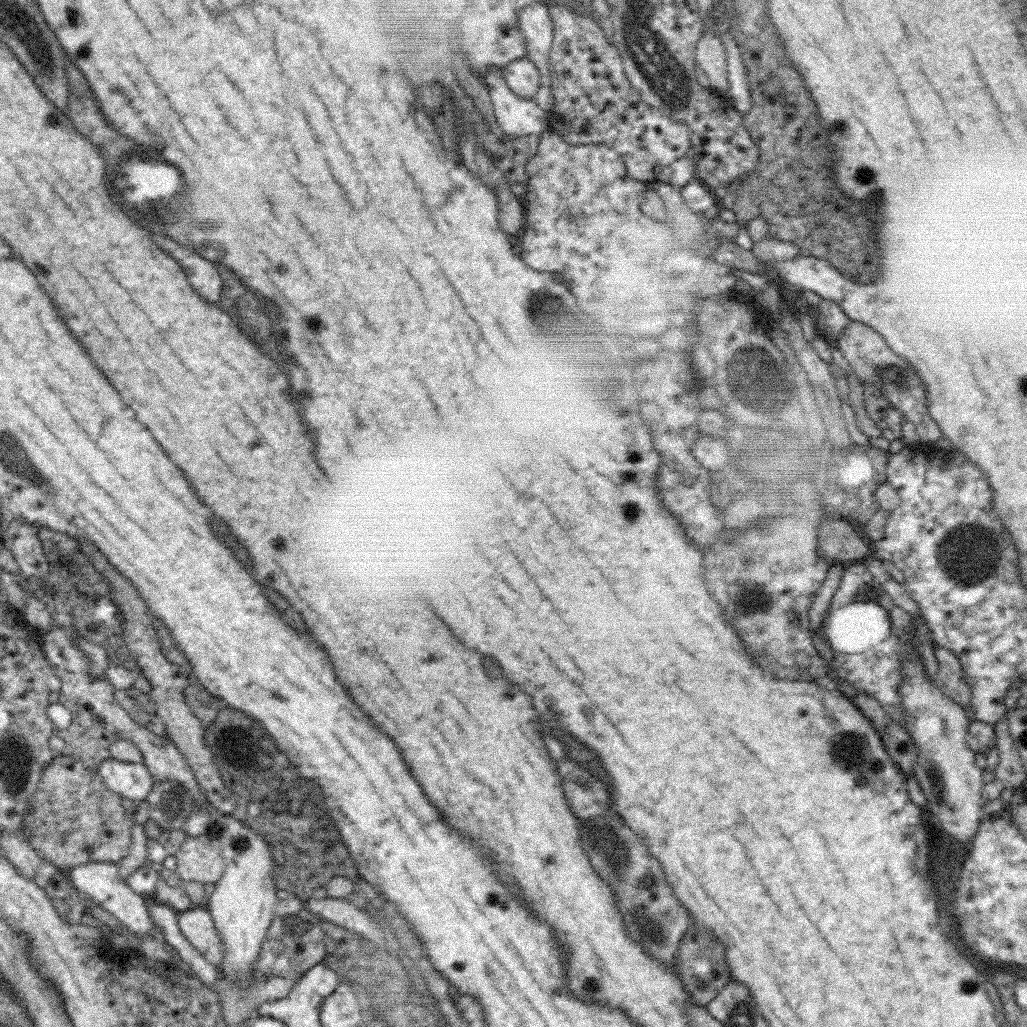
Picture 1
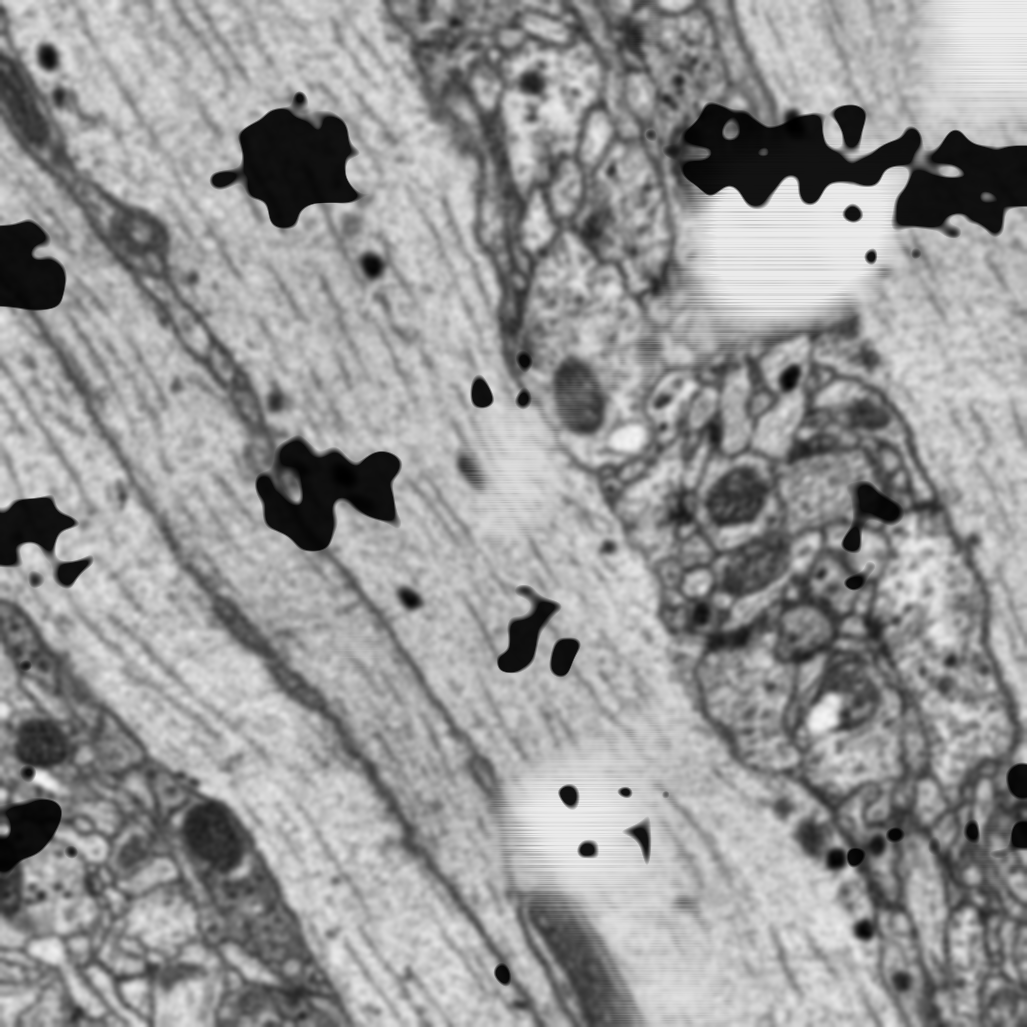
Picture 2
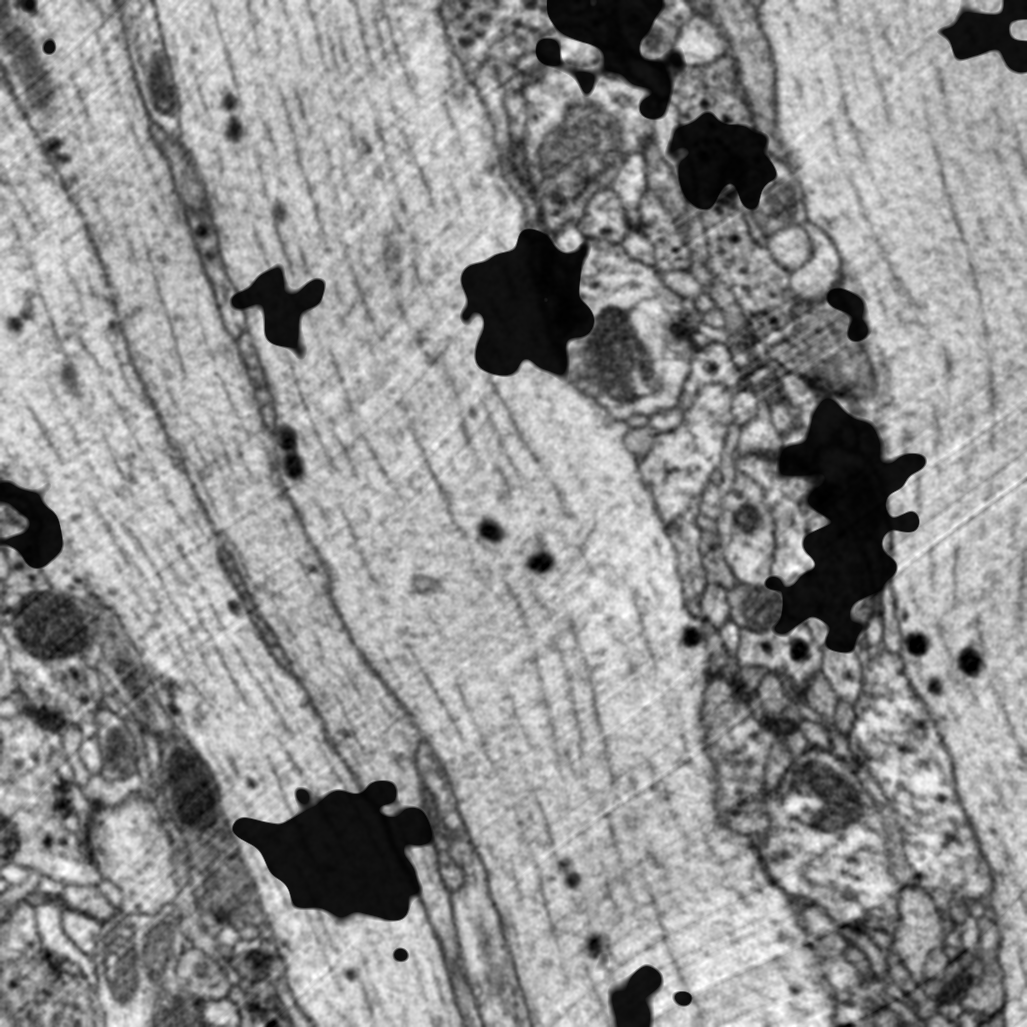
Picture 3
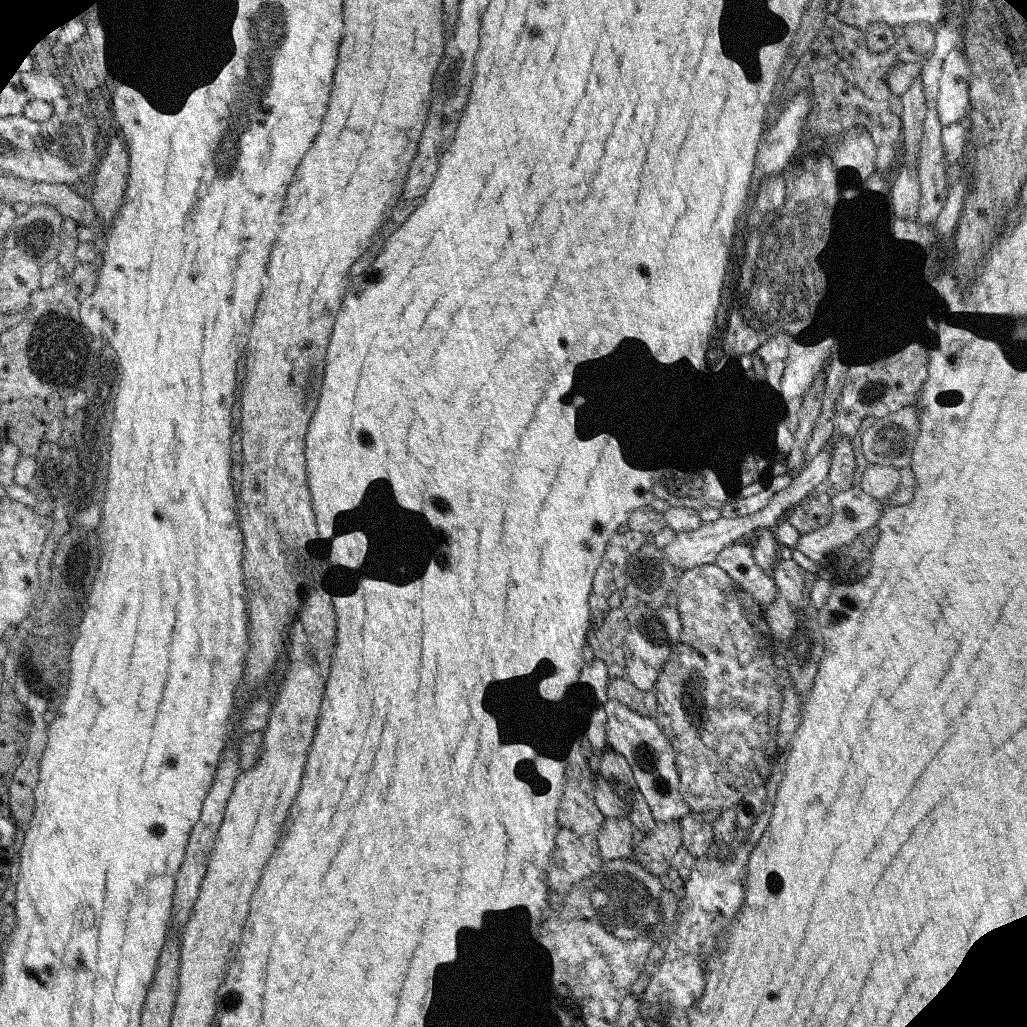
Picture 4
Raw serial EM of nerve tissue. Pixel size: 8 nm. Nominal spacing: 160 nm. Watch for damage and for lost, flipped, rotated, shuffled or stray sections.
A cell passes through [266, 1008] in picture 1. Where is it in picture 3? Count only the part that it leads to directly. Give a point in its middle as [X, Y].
[223, 1014]

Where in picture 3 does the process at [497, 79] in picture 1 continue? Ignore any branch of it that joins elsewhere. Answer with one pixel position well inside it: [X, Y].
[568, 243]

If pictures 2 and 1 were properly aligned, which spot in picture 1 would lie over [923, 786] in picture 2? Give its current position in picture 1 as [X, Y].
[951, 701]

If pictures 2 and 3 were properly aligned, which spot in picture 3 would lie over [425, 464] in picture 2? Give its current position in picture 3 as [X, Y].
[434, 464]

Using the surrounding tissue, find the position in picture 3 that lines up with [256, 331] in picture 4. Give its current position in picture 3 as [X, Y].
[225, 529]

